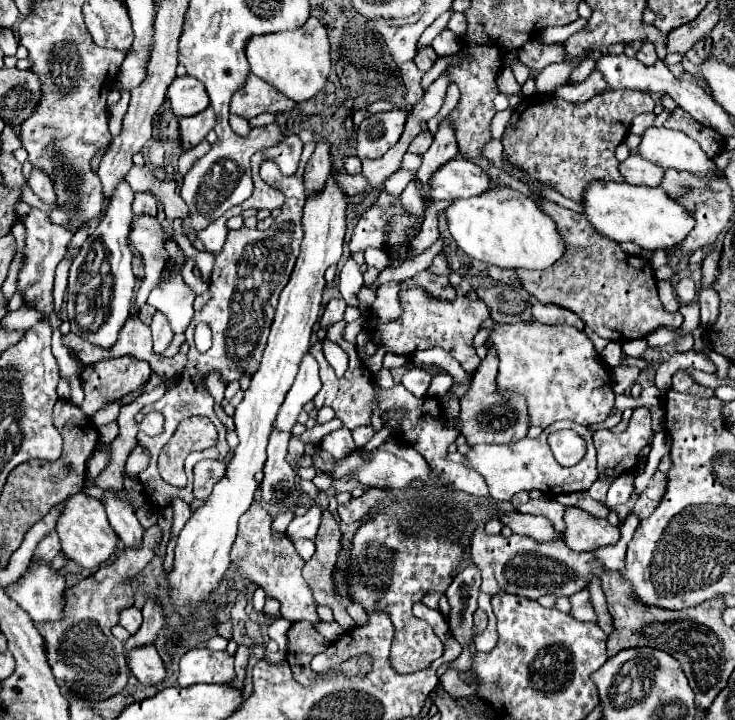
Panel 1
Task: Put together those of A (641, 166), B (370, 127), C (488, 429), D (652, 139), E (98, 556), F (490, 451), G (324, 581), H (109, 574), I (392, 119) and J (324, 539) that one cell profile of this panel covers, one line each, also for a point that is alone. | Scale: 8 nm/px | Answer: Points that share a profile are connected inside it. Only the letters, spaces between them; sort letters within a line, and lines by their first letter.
A
B I
C
D
E
F
G J
H

